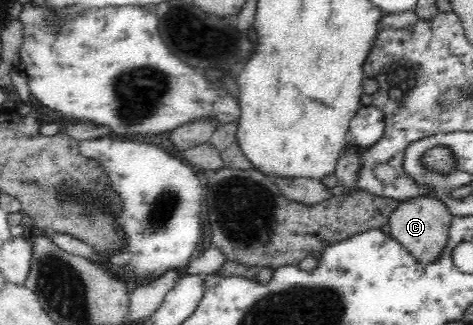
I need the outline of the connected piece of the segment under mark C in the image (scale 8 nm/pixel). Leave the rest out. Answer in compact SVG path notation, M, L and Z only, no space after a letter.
M418 195L409 202L401 204L389 215L387 232L400 242L403 249L407 250L416 261L422 264L431 264L440 259L442 251L447 247L449 227L452 214L448 208L434 196Z

